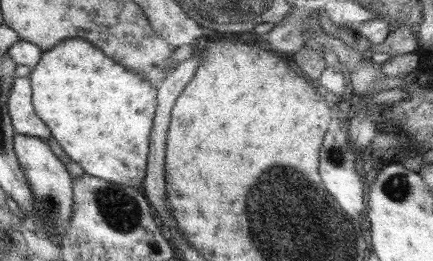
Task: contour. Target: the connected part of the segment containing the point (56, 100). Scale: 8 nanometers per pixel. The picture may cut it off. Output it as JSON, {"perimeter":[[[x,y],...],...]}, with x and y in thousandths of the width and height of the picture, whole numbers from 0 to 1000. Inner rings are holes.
{"perimeter":[[[152,149],[132,180],[102,199],[99,230],[85,238],[62,287],[74,310],[74,398],[95,429],[95,460],[122,490],[122,521],[141,567],[192,640],[199,667],[321,720],[339,682],[342,609],[349,594],[349,483],[365,414],[363,345],[344,330],[344,299],[321,291],[279,245],[261,238],[229,184],[189,149]]]}

